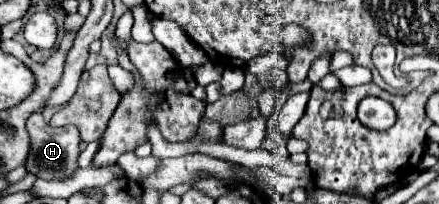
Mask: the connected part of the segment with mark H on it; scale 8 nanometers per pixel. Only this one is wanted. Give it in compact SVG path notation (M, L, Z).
M33 113L27 119L27 133L31 137L31 149L25 161L27 173L33 173L39 179L45 181L63 181L67 177L73 177L73 173L79 169L79 153L81 153L81 137L75 127L61 127L55 129L45 123L41 113Z

